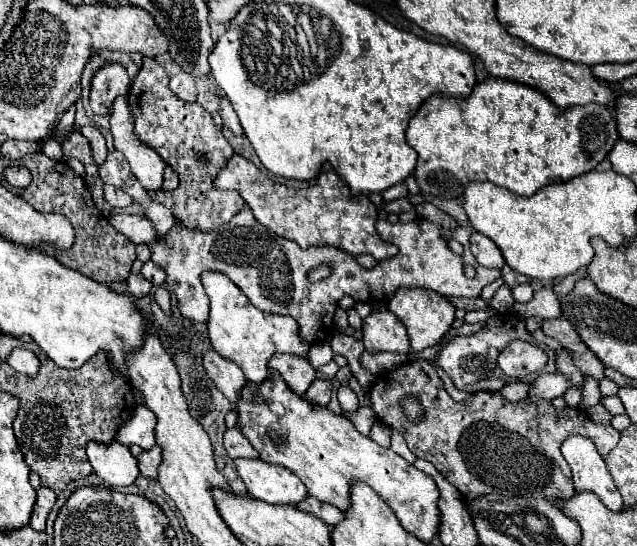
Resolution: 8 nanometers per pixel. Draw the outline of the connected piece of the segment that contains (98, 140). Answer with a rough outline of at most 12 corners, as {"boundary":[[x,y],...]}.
{"boundary":[[94,126],[80,128],[98,166],[106,162],[106,140]]}

